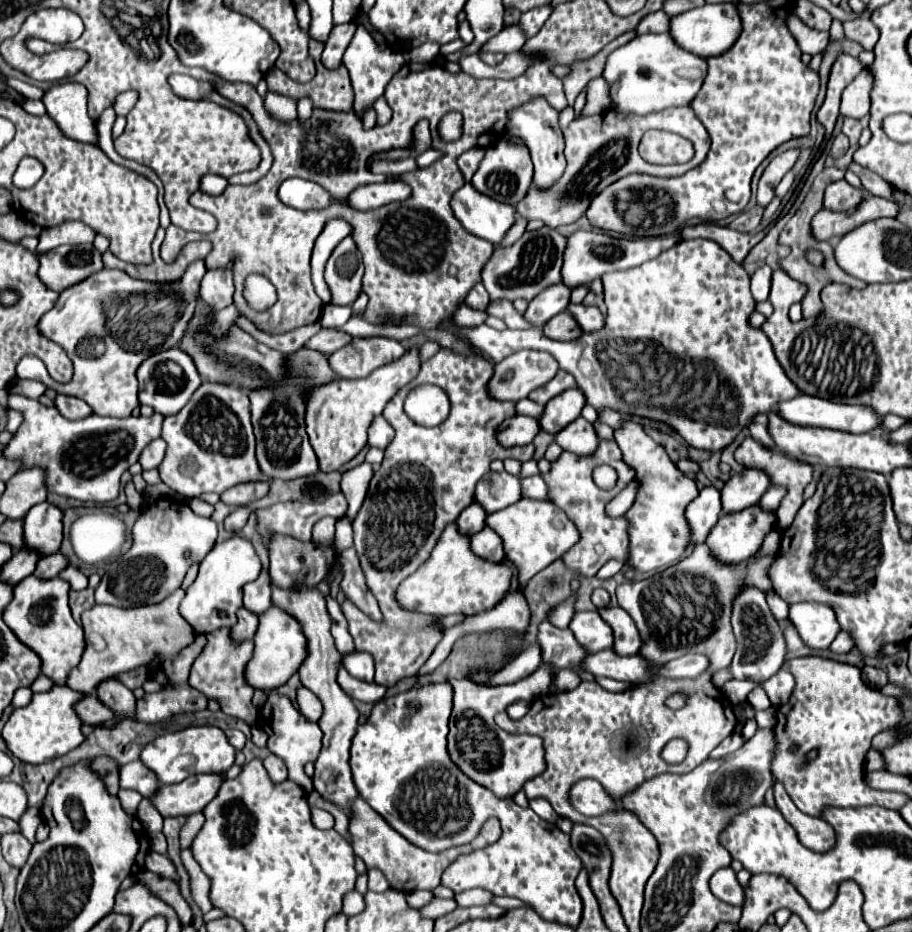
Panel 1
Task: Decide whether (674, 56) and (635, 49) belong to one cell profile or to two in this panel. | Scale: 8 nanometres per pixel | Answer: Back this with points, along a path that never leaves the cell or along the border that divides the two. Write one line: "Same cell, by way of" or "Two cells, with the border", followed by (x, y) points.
Same cell, by way of (654, 50)

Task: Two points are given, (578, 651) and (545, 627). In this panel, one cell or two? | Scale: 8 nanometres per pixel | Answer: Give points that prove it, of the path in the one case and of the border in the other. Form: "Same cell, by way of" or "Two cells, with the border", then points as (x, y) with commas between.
Same cell, by way of (568, 639)

